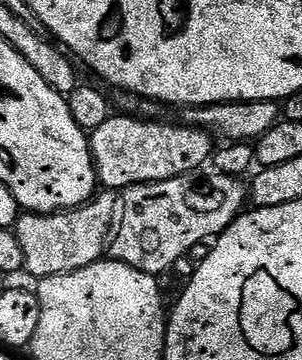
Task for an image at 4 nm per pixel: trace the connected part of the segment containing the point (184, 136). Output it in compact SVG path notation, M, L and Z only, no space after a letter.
M114 113L108 121L104 121L104 125L100 125L100 129L89 132L90 152L103 188L121 193L135 183L159 183L201 172L198 170L211 162L216 143L209 131L181 122L162 122Z

